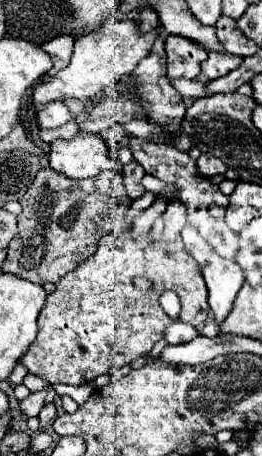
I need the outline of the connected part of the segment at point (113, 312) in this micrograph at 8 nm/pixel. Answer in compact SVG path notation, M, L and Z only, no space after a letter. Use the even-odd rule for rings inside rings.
M131 200L131 207L125 213L127 229L123 233L109 233L115 239L113 245L109 235L105 235L99 241L99 249L93 257L83 261L77 269L63 275L59 283L55 283L55 291L47 297L47 303L37 319L39 323L37 339L33 341L29 351L19 359L19 363L23 363L29 369L29 373L43 377L49 385L57 383L83 385L107 373L111 367L129 365L139 355L149 353L153 345L165 335L165 329L173 321L183 321L187 325L193 325L195 329L201 329L209 313L209 303L207 303L207 285L203 285L199 265L195 265L195 259L183 249L181 239L165 241L162 232L159 240L151 241L149 231L144 229L132 231L135 219L143 211L134 211Z

